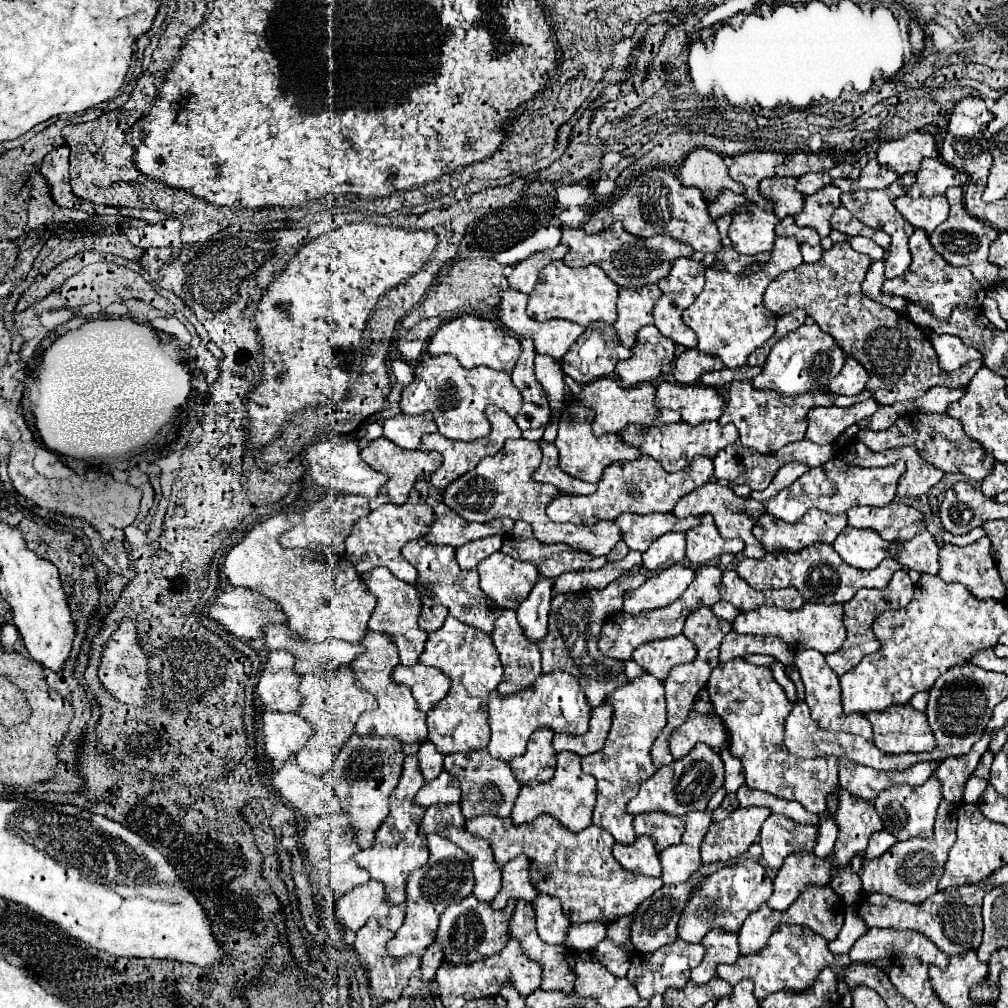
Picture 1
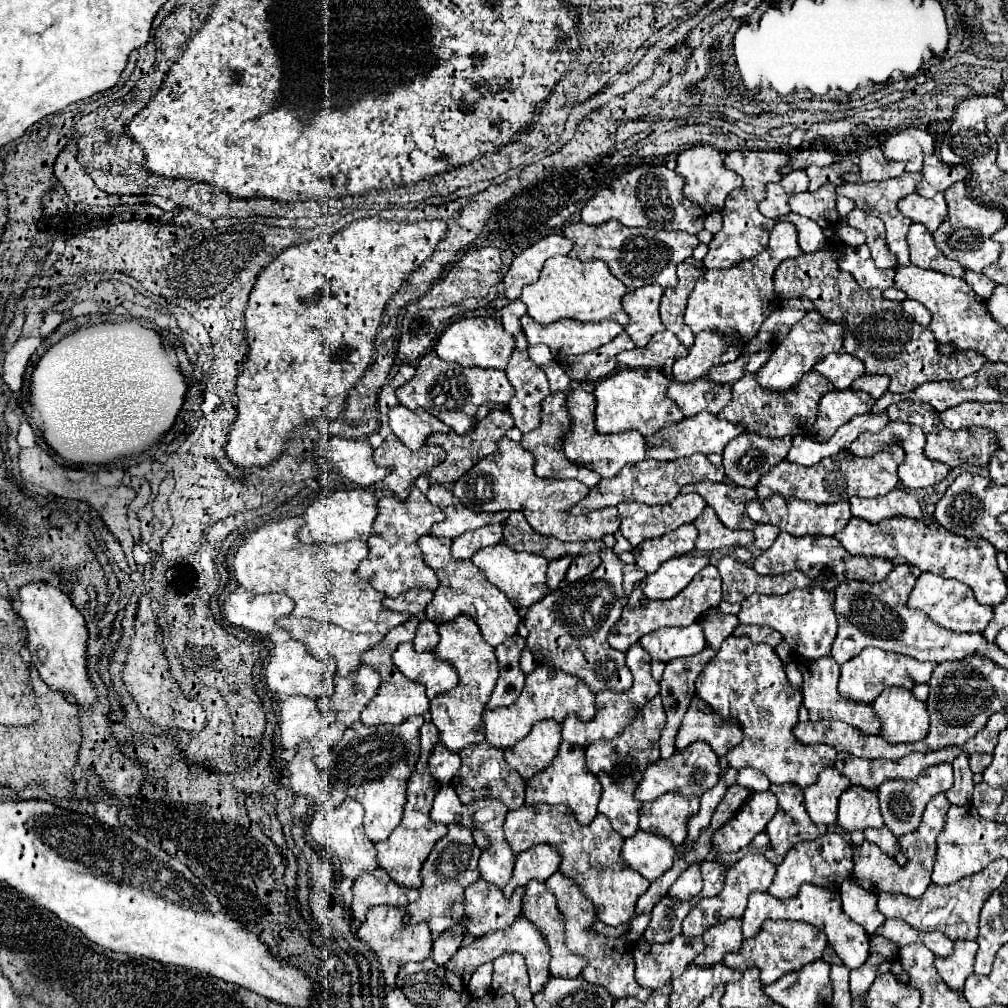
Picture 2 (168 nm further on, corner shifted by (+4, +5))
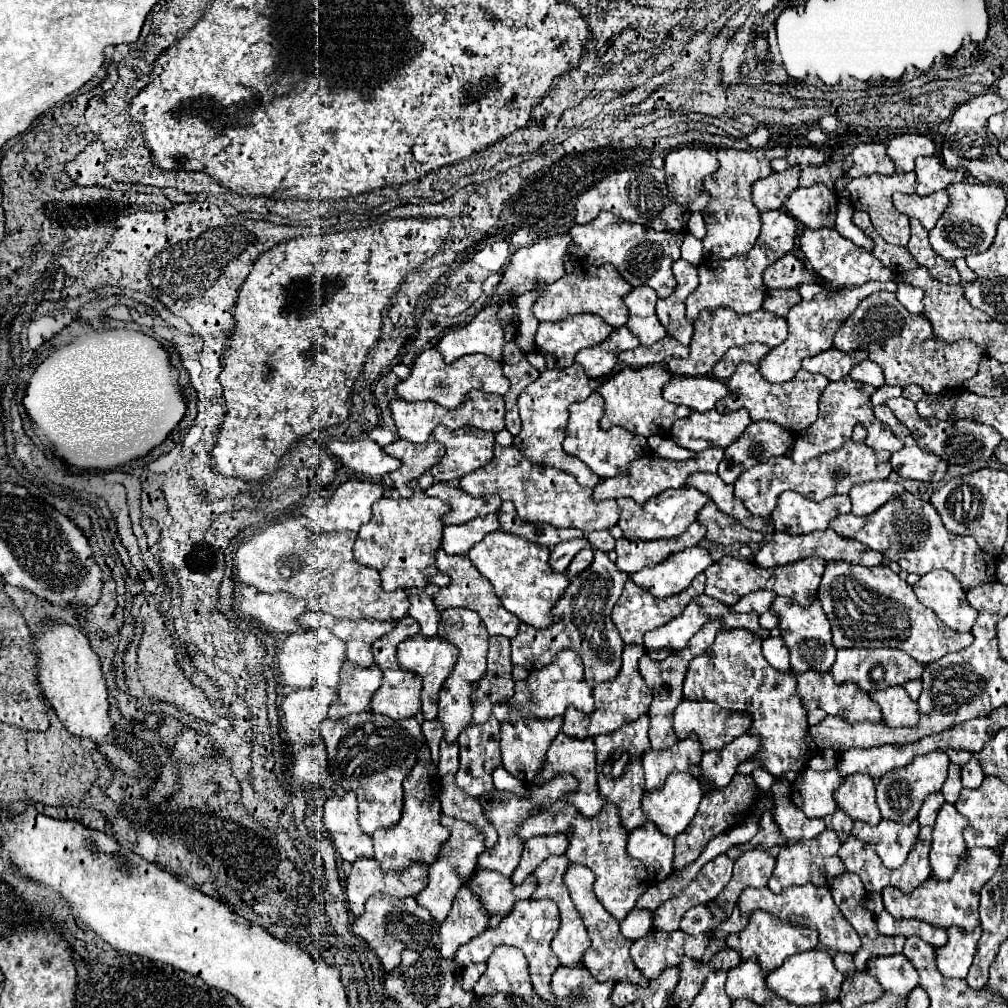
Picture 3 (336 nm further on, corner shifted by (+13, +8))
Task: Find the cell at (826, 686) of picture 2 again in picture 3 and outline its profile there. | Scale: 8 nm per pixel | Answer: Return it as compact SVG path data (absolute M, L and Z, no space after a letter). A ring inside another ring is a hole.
M805 671L801 675L797 675L797 683L799 683L799 695L803 705L807 705L807 709L823 709L829 715L835 717L843 717L847 723L859 723L859 721L871 721L871 723L879 723L881 721L881 713L879 713L879 705L875 705L875 701L871 701L871 697L867 693L863 693L855 683L843 683L843 685L835 685L831 673L817 673L817 671Z

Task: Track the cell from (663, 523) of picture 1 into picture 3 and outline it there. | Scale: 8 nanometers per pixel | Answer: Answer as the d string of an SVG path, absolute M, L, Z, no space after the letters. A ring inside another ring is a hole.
M683 487L683 489L671 489L659 497L653 497L645 505L637 505L631 499L617 499L617 503L621 507L621 519L617 525L623 529L625 537L653 541L653 539L665 539L665 537L679 537L681 533L685 533L687 527L697 521L697 513L709 503L709 497L697 491L695 487Z

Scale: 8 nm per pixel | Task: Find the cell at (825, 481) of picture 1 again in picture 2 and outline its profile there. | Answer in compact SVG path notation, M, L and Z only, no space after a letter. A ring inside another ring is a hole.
M898 444L886 446L882 452L874 454L872 458L858 458L852 456L848 450L840 450L836 456L822 458L816 466L798 466L788 460L782 460L776 464L776 468L770 468L768 474L764 474L756 486L758 498L768 496L784 496L784 498L798 498L798 500L810 500L816 504L834 504L840 500L848 500L852 496L886 496L896 484L896 468L904 460L904 450Z

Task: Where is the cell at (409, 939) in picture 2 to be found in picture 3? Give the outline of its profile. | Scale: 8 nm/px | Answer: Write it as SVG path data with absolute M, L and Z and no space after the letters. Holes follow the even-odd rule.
M375 893L367 899L365 913L353 923L353 933L363 937L377 953L383 967L391 971L401 963L403 949L423 951L427 947L435 947L439 923L415 901L415 897L387 897L383 893Z

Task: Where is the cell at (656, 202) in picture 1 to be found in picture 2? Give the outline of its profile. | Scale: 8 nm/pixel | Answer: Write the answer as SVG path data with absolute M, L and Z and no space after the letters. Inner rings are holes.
M638 166L622 178L614 180L610 188L604 188L594 198L586 202L580 216L587 225L602 224L610 218L620 220L624 226L642 226L656 230L682 230L688 234L698 234L704 230L706 212L692 204L682 192L684 178L676 170L668 170L666 166Z

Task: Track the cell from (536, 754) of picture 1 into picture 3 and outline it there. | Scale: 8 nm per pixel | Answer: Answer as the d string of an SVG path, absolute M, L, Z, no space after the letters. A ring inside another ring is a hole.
M511 717L511 721L501 723L501 759L503 767L523 783L531 783L535 773L539 773L539 765L543 765L543 757L551 745L551 741L561 731L563 717L539 719L539 717Z

